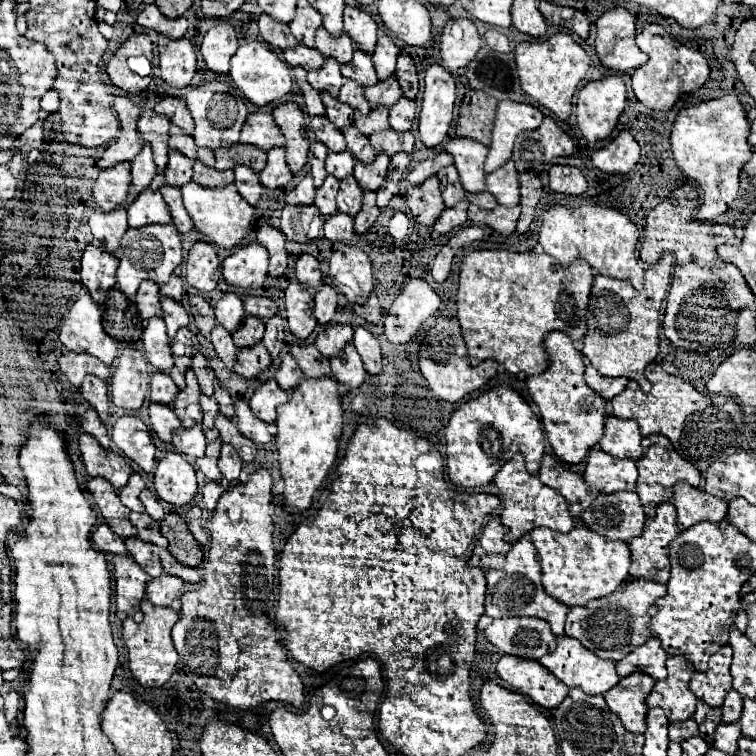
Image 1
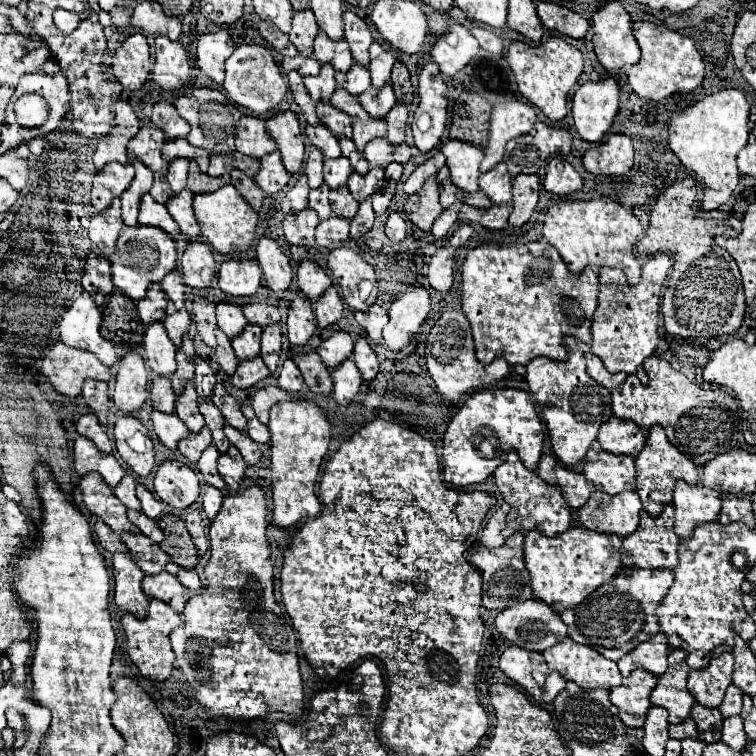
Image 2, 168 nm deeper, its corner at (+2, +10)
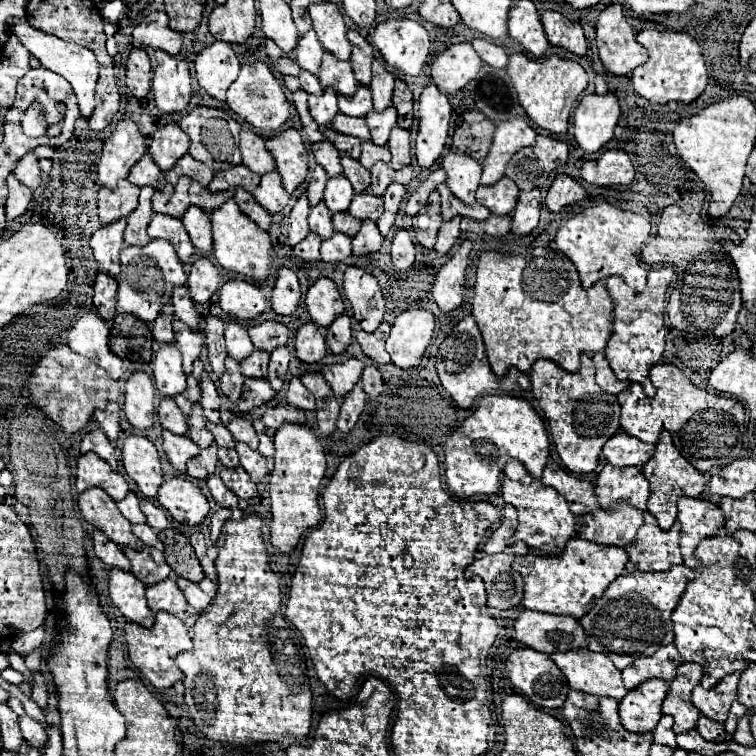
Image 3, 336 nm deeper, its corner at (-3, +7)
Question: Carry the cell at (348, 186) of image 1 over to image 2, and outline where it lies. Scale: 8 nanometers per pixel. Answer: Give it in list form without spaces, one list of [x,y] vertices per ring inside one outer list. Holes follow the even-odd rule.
[[[344,186],[342,190],[332,190],[330,192],[330,206],[332,206],[332,214],[352,220],[358,212],[358,202],[352,198],[352,194],[348,192],[348,188]]]

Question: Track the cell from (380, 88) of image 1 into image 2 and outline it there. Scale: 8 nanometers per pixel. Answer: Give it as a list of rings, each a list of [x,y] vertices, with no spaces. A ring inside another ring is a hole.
[[[386,84],[384,88],[376,90],[376,88],[370,88],[366,90],[364,94],[358,96],[358,102],[362,104],[362,108],[372,116],[372,118],[386,118],[386,114],[392,110],[392,106],[396,104],[396,96],[390,88],[390,84]]]

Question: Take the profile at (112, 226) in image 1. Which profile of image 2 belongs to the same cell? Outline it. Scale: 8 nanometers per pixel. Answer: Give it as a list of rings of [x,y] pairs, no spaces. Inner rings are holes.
[[[116,198],[110,208],[106,208],[104,212],[90,218],[88,238],[92,240],[92,244],[98,246],[100,254],[104,258],[108,258],[114,252],[116,238],[122,228],[124,228],[124,222],[120,216],[120,200]]]

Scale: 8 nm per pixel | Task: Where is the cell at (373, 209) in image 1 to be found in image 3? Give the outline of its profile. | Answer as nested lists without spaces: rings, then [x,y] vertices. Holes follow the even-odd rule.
[[[365,219],[359,233],[353,237],[353,253],[355,255],[367,255],[373,251],[379,251],[383,243],[383,237],[379,235],[379,227],[375,221]]]

